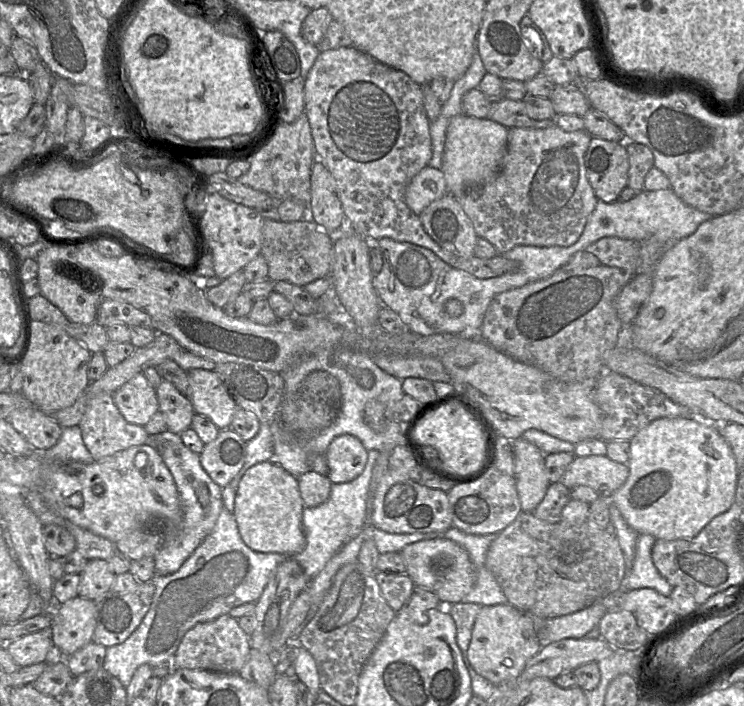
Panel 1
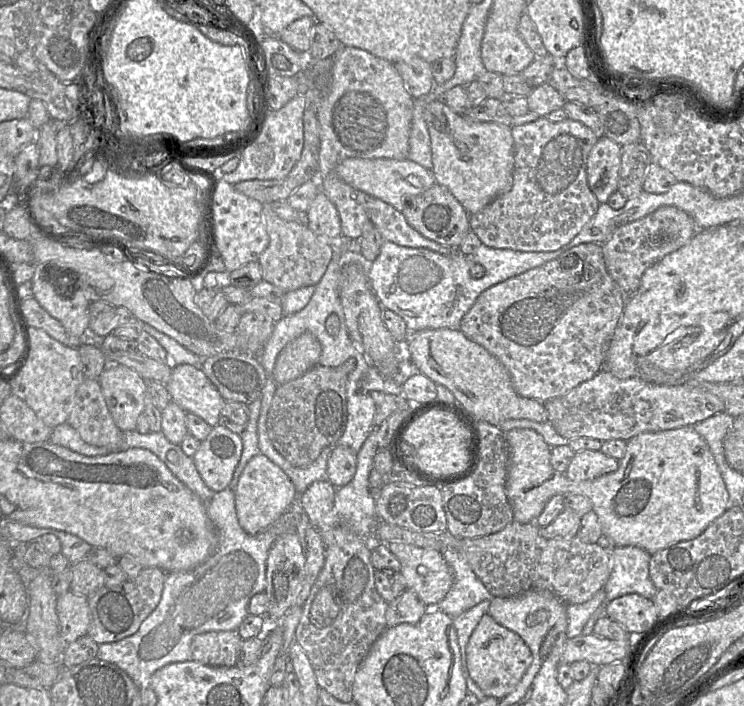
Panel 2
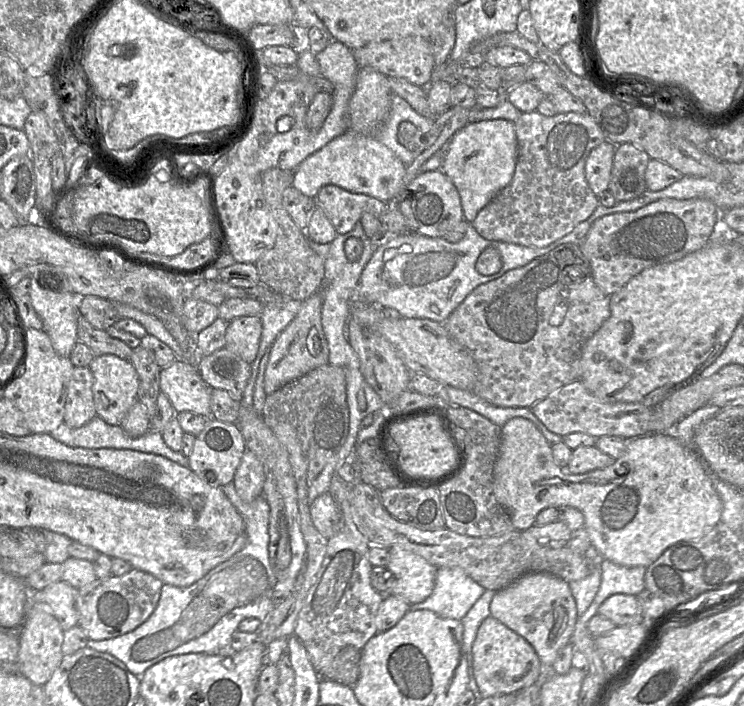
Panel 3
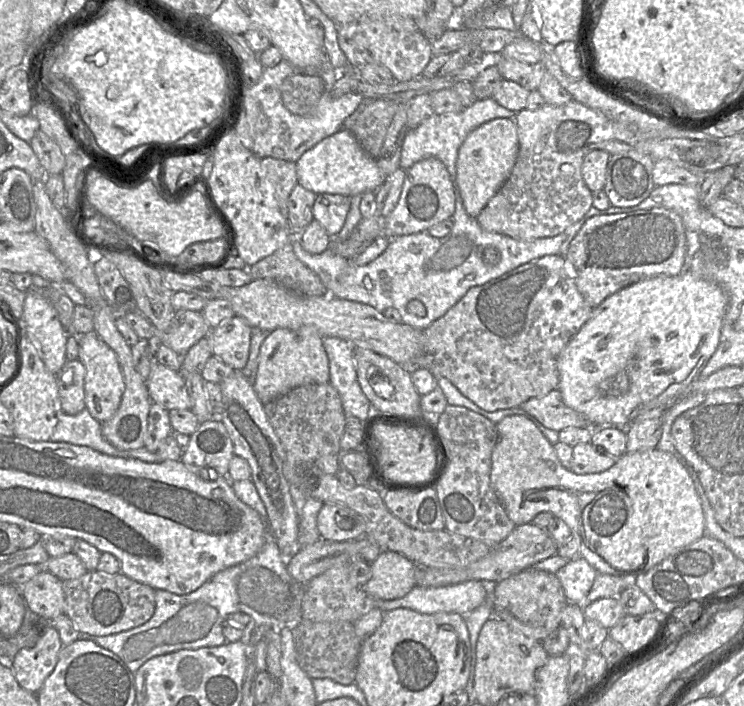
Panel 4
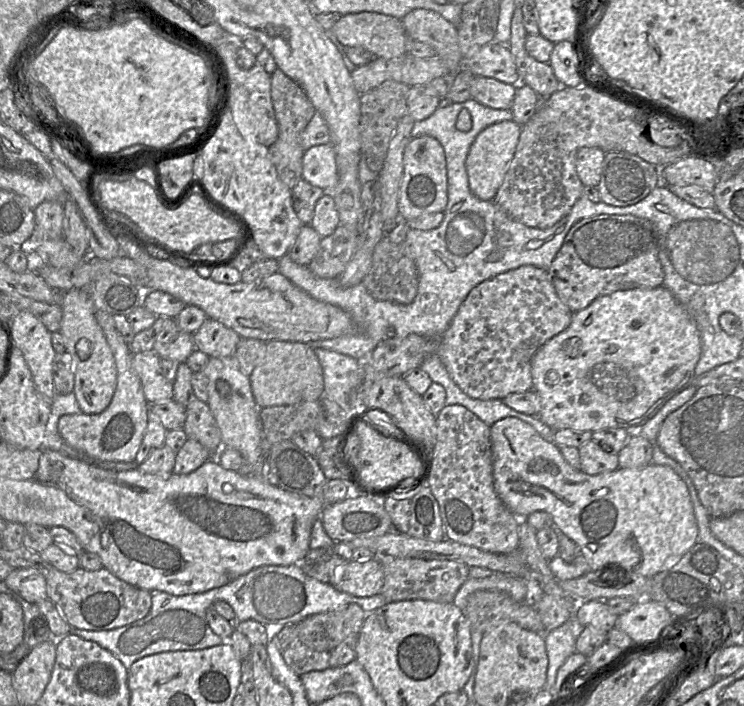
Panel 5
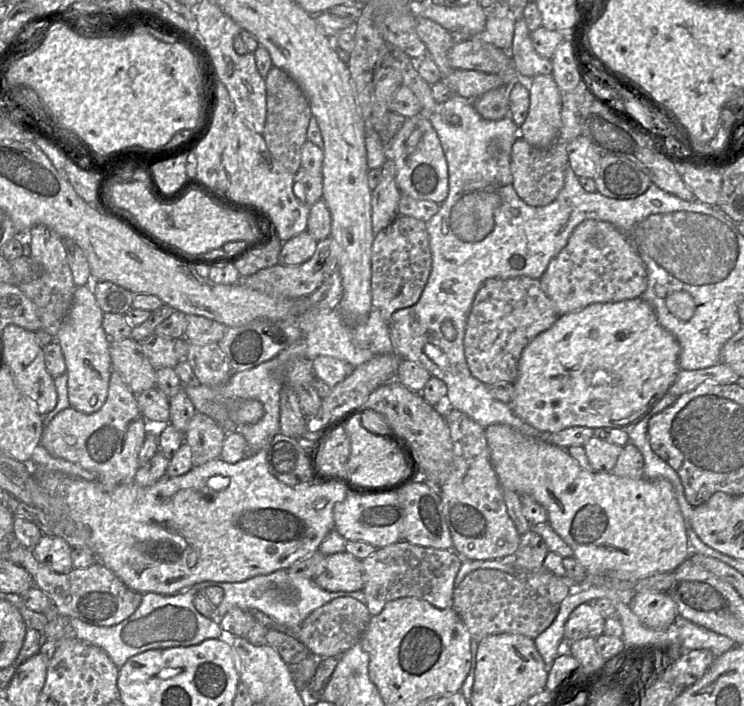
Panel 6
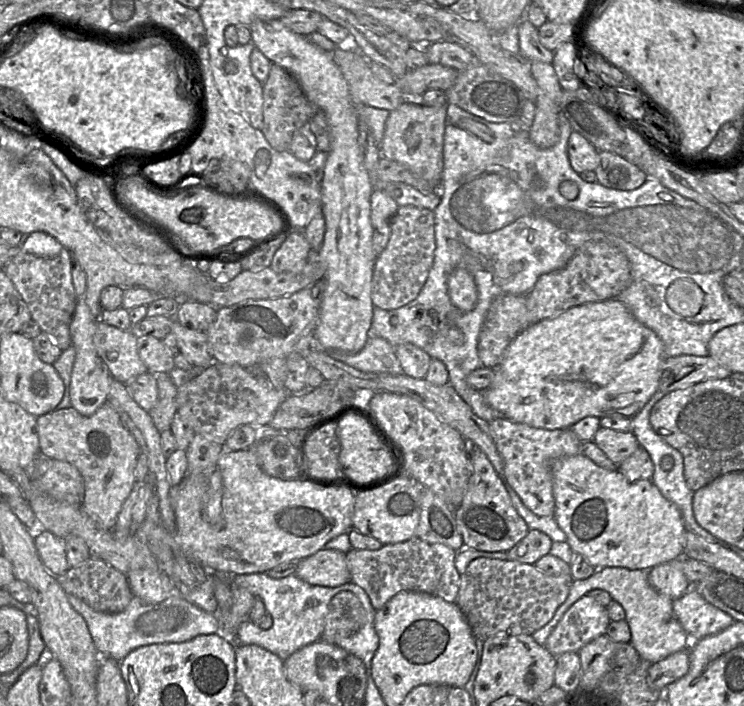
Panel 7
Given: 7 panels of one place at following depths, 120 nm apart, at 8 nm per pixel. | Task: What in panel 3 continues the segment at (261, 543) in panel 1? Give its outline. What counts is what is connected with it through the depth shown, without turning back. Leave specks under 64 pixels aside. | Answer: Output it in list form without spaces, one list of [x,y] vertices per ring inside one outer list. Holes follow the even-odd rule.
[[[247,450],[235,472],[233,484],[239,497],[251,502],[262,495],[265,475],[261,462],[256,455]]]

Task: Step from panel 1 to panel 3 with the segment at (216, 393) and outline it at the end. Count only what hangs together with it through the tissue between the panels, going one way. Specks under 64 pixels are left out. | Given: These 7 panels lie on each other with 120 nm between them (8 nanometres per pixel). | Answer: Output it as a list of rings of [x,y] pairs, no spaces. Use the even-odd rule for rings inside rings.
[[[176,359],[172,364],[160,370],[160,391],[169,398],[176,413],[192,412],[205,418],[211,418],[211,388],[202,379],[195,363]]]

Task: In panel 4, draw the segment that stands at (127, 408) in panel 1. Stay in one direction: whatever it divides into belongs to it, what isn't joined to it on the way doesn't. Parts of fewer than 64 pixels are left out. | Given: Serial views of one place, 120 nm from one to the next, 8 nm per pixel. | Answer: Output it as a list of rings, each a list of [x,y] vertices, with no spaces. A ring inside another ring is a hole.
[[[95,331],[79,335],[78,344],[78,360],[86,370],[84,379],[86,409],[94,419],[103,423],[110,419],[119,408],[125,391],[123,373],[116,354]]]

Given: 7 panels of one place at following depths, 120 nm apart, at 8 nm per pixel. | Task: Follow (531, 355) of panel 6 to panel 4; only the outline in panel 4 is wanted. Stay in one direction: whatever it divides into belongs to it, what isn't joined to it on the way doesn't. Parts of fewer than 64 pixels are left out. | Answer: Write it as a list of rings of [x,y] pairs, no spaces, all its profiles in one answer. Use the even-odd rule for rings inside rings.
[[[688,272],[635,282],[593,308],[590,319],[558,357],[558,390],[564,403],[582,414],[591,427],[627,428],[641,413],[668,408],[681,398],[716,351],[728,299],[716,283]]]

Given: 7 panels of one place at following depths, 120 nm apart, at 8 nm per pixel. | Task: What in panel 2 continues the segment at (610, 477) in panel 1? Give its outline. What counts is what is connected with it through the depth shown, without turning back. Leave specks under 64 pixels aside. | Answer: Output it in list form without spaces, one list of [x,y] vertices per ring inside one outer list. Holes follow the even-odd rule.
[[[581,450],[575,453],[565,474],[573,481],[584,481],[615,472],[618,468],[619,460],[601,450]]]

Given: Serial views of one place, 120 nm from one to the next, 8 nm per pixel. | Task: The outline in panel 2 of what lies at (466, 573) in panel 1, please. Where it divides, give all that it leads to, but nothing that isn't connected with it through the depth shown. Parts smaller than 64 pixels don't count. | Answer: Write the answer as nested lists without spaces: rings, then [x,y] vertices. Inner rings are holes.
[[[391,542],[387,545],[401,564],[400,573],[405,579],[407,590],[414,592],[426,606],[438,604],[449,592],[454,582],[452,569],[443,554],[434,549],[421,548],[402,542]]]

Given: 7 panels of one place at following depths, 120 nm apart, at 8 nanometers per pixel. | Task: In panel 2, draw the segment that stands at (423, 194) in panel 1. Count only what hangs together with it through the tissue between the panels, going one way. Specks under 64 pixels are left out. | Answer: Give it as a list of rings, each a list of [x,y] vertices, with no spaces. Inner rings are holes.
[[[346,158],[336,167],[337,176],[352,187],[378,198],[402,211],[407,201],[431,188],[436,182],[432,170],[409,160],[387,158]]]

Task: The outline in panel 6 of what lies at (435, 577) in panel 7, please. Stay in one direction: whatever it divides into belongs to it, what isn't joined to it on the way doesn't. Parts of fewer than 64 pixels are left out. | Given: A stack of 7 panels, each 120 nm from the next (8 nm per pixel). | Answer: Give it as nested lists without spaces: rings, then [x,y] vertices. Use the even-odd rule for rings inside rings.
[[[405,540],[397,541],[386,547],[378,548],[373,554],[362,559],[363,591],[366,605],[371,616],[379,614],[386,603],[402,598],[415,597],[426,600],[439,609],[453,606],[454,581],[463,558],[453,549],[436,549],[411,544]]]

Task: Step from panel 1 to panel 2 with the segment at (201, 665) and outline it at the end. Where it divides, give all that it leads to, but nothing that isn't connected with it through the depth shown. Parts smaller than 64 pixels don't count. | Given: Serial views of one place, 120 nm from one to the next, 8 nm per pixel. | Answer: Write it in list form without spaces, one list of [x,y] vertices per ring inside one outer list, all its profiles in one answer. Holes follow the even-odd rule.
[[[237,630],[199,634],[191,642],[191,660],[211,667],[233,667],[242,641]]]

